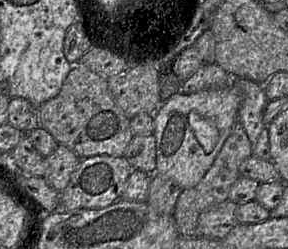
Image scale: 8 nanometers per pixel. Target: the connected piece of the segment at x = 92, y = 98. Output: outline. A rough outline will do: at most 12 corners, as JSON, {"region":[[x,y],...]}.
{"region":[[72,64],[39,127],[80,159],[133,138],[108,81]]}

